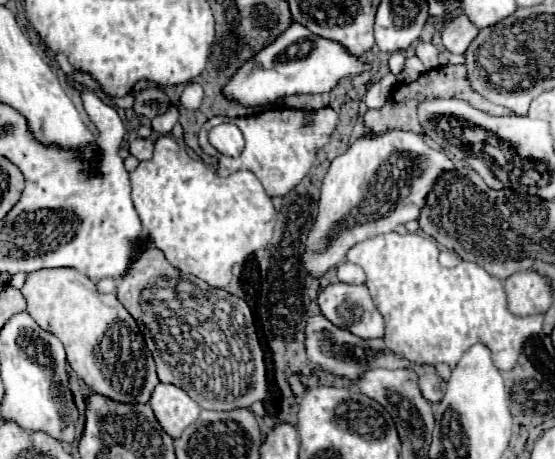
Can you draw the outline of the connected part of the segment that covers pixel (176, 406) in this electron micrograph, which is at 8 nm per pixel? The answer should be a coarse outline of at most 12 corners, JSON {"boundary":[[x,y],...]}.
{"boundary":[[158,384],[150,406],[164,432],[180,438],[200,406],[174,384]]}

